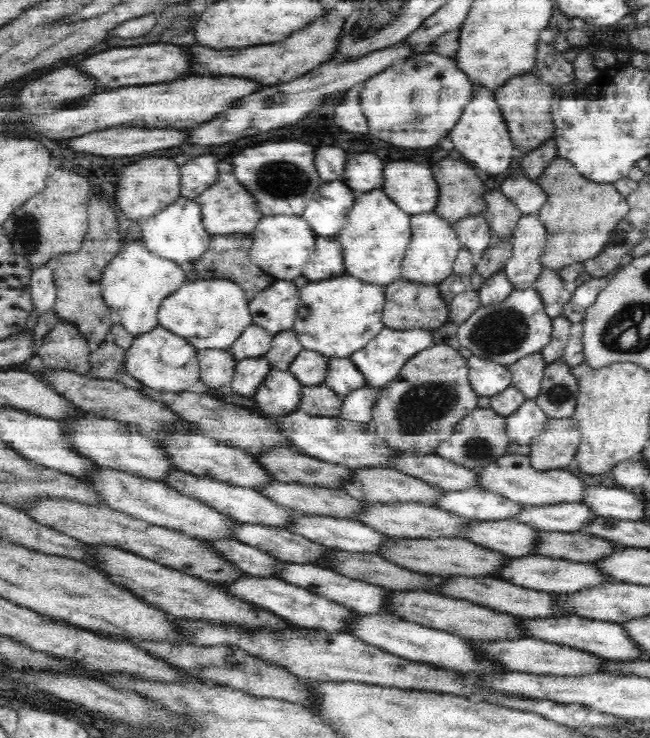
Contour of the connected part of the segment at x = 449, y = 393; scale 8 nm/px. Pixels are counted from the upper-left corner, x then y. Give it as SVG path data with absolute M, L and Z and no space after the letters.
M434 344L417 352L400 374L381 388L371 419L388 447L401 452L435 453L458 421L478 408L478 397L469 381L468 359L455 346Z

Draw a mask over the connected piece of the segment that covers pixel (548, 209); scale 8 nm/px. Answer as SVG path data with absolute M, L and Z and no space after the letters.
M564 157L552 159L536 180L547 196L539 212L547 232L544 252L539 260L542 266L560 270L602 254L612 229L630 210L626 195L620 193L614 183L600 183L584 177L572 161Z

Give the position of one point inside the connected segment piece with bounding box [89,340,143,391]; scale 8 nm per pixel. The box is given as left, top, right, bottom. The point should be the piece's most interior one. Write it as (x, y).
(107, 360)

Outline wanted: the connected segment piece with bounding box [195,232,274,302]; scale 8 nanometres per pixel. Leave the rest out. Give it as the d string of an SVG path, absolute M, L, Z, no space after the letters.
M248 233L211 235L206 252L195 262L195 266L198 268L197 274L200 274L199 278L224 277L236 281L244 289L247 300L250 302L256 293L268 288L268 284L274 282L274 275L270 276L270 274L264 272L264 269L252 262L249 256L251 247L252 237Z

